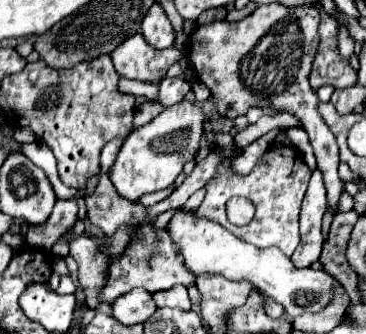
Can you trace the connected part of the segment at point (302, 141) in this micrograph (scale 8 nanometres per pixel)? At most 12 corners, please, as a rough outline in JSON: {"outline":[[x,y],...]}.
{"outline":[[300,126],[288,128],[288,136],[311,170],[317,168],[308,134]]}

